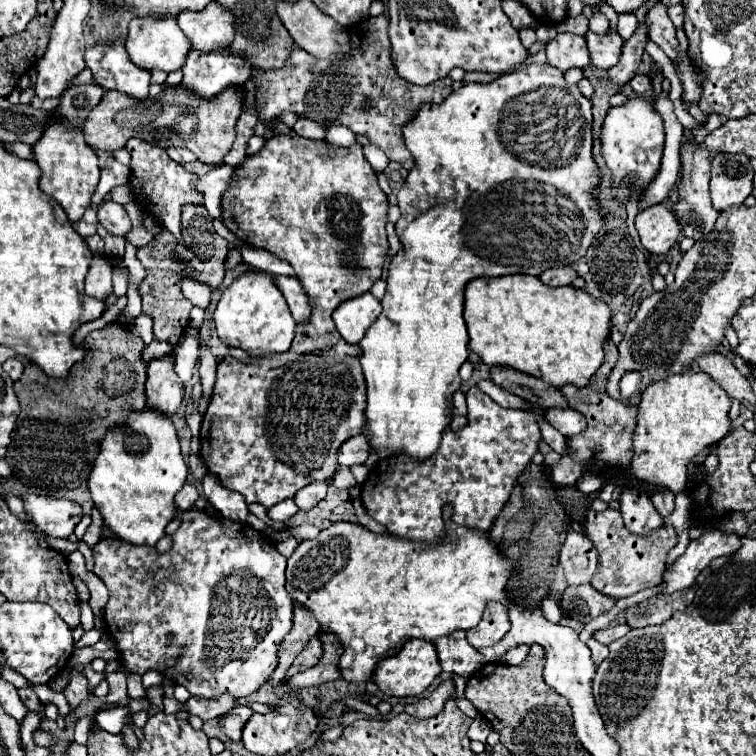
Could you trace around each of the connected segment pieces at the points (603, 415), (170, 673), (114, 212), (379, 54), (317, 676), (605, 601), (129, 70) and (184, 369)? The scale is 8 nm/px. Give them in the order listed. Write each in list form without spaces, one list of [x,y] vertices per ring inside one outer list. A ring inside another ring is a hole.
[[[605,340],[603,350],[605,350],[605,360],[603,360],[601,368],[593,374],[593,378],[589,380],[587,386],[577,388],[575,384],[567,384],[567,386],[561,388],[569,406],[575,408],[577,412],[585,414],[587,428],[585,428],[585,432],[567,440],[567,444],[573,452],[563,454],[561,462],[551,468],[551,478],[559,486],[575,484],[577,478],[581,474],[585,474],[587,470],[591,470],[591,472],[599,470],[601,472],[609,466],[629,468],[629,462],[631,462],[631,456],[633,456],[633,434],[635,434],[635,426],[637,426],[637,408],[625,406],[623,402],[617,402],[617,400],[607,396],[605,382],[607,382],[609,372],[613,370],[613,366],[617,362],[617,346],[611,340]]]
[[[187,510],[179,530],[173,534],[173,548],[167,554],[157,554],[157,550],[151,546],[127,546],[127,542],[119,542],[117,538],[103,538],[101,542],[97,542],[93,546],[93,556],[95,556],[93,572],[105,582],[105,586],[109,588],[109,594],[111,594],[111,598],[105,606],[107,632],[119,644],[119,650],[123,654],[121,664],[125,664],[131,672],[143,674],[151,668],[159,670],[163,676],[173,678],[177,684],[185,686],[193,696],[201,696],[201,698],[215,698],[223,692],[231,692],[233,696],[241,698],[241,696],[249,696],[251,692],[259,690],[267,682],[267,678],[273,674],[273,670],[277,668],[279,644],[293,628],[293,604],[285,590],[287,558],[275,548],[275,544],[265,534],[257,532],[251,524],[215,518],[215,516],[205,514],[203,510],[199,510],[199,512]]]
[[[103,200],[97,204],[97,212],[99,212],[99,220],[107,232],[125,236],[131,230],[131,220],[129,220],[125,208],[119,206],[117,202]]]
[[[377,16],[361,24],[355,24],[351,28],[351,40],[357,40],[357,60],[347,62],[347,66],[335,66],[335,62],[317,60],[315,56],[295,46],[283,70],[265,72],[245,82],[243,112],[235,126],[237,138],[233,142],[233,148],[225,156],[225,164],[237,166],[243,162],[243,158],[247,158],[247,142],[253,136],[255,124],[271,122],[283,112],[295,112],[315,120],[321,126],[329,126],[335,122],[349,126],[355,134],[361,134],[371,144],[379,146],[389,160],[399,162],[403,168],[409,170],[413,158],[409,162],[409,150],[405,148],[401,128],[423,102],[433,102],[433,104],[443,102],[453,92],[451,90],[453,80],[441,78],[437,82],[431,82],[429,86],[417,86],[399,78],[391,58],[391,42],[387,28],[389,28],[387,16]],[[363,98],[371,98],[371,102],[375,102],[375,106],[371,106],[371,114],[359,114],[359,110],[355,110],[355,106],[359,106]]]
[[[323,634],[323,644],[325,644],[325,656],[321,658],[321,662],[309,670],[297,672],[295,676],[285,680],[285,686],[291,690],[299,690],[299,688],[309,688],[309,686],[317,686],[317,684],[325,684],[331,680],[339,678],[339,668],[337,668],[337,660],[339,654],[343,652],[339,642],[335,642],[333,634]]]
[[[591,584],[569,586],[561,596],[561,608],[565,610],[565,614],[579,620],[581,624],[587,624],[599,614],[609,612],[613,606],[615,600],[599,594]]]
[[[123,44],[87,48],[85,62],[101,88],[119,90],[137,100],[149,98],[149,72],[133,66]]]
[[[189,326],[185,334],[179,338],[175,346],[175,372],[183,382],[189,382],[193,370],[199,362],[199,342],[197,342],[197,328]]]

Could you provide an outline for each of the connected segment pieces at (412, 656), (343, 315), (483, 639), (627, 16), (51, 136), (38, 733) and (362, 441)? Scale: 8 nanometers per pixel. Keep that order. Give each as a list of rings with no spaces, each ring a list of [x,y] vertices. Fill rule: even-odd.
[[[411,638],[399,650],[399,654],[379,662],[379,666],[377,666],[375,674],[373,674],[373,682],[387,696],[419,696],[419,694],[423,694],[433,684],[433,680],[439,674],[441,674],[441,666],[439,666],[435,644]]]
[[[365,292],[357,298],[343,302],[333,312],[333,320],[337,324],[339,334],[349,344],[357,344],[365,336],[367,328],[373,324],[379,312],[381,312],[381,302],[375,300],[369,292]]]
[[[489,602],[485,606],[481,622],[467,630],[467,642],[473,648],[487,648],[497,644],[509,630],[509,618],[507,618],[507,608],[501,602]]]
[[[621,12],[619,14],[619,26],[617,32],[623,40],[629,40],[635,34],[635,28],[639,26],[639,20],[635,16],[635,12]]]
[[[63,120],[63,126],[51,126],[51,130],[47,130],[47,134],[43,134],[43,138],[33,146],[33,154],[41,168],[39,188],[63,206],[71,222],[81,220],[85,210],[91,206],[91,196],[99,182],[97,156],[93,148],[85,144],[81,128],[71,128],[67,120]]]
[[[37,728],[37,730],[33,732],[33,742],[35,742],[37,746],[51,746],[51,744],[55,744],[55,736],[53,736],[51,732],[47,732],[47,730]]]
[[[363,434],[351,436],[347,442],[341,444],[337,452],[337,460],[341,466],[353,466],[353,464],[365,464],[369,458],[369,444]]]

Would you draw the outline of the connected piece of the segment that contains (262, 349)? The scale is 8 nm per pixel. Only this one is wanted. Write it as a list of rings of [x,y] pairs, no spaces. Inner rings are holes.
[[[243,272],[219,298],[213,312],[213,322],[217,336],[229,348],[243,348],[251,356],[269,356],[275,352],[285,352],[291,346],[295,334],[295,320],[289,306],[273,284],[273,274],[269,272]]]

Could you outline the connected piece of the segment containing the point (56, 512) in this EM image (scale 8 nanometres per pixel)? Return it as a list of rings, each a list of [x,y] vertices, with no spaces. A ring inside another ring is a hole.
[[[23,494],[21,500],[31,522],[53,538],[69,538],[69,534],[73,534],[73,528],[83,518],[81,506],[67,498]]]

